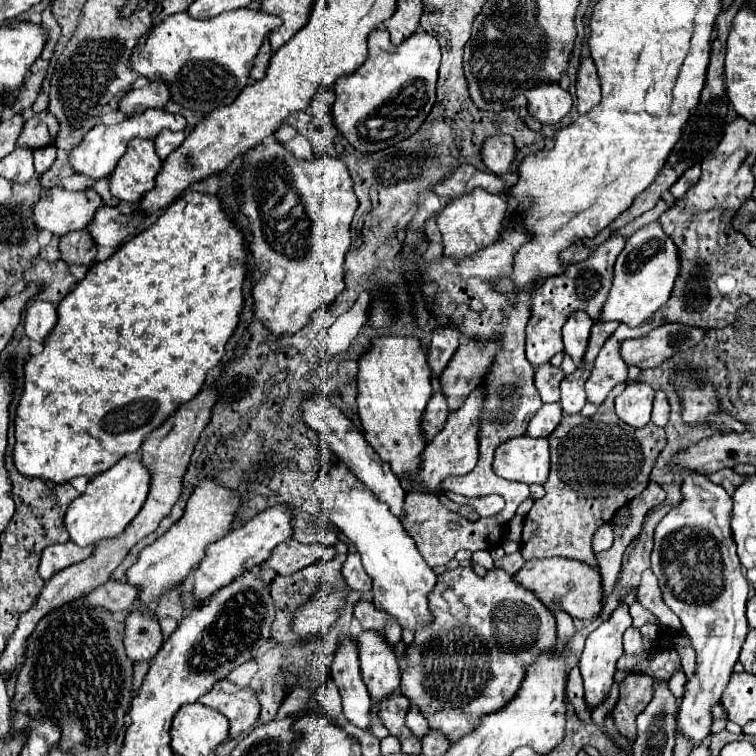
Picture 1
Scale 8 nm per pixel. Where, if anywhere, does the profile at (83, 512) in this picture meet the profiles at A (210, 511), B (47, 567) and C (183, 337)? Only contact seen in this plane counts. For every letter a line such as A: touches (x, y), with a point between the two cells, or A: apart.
A: apart
B: touches (79, 545)
C: touches (108, 468)

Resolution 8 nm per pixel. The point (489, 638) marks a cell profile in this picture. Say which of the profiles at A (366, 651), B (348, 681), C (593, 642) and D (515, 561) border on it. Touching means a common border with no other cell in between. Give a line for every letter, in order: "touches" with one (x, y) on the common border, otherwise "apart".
A: touches (400, 674)
B: apart
C: apart
D: touches (504, 570)

